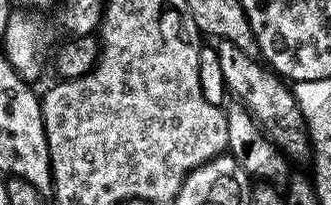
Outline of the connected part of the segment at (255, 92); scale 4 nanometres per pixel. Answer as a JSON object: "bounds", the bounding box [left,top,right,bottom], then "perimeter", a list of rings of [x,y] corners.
{"bounds":[214,40,312,161],"perimeter":[[[228,40],[218,41],[214,50],[221,64],[221,73],[224,74],[226,91],[231,96],[235,95],[234,99],[249,110],[249,114],[259,123],[264,136],[278,146],[288,161],[303,160],[306,156],[308,159],[312,155],[311,136],[307,132],[301,106],[294,91],[285,83],[284,77],[271,71],[266,63],[260,62],[255,56],[245,54],[245,50],[237,50],[237,46],[233,46],[233,42]]]}

